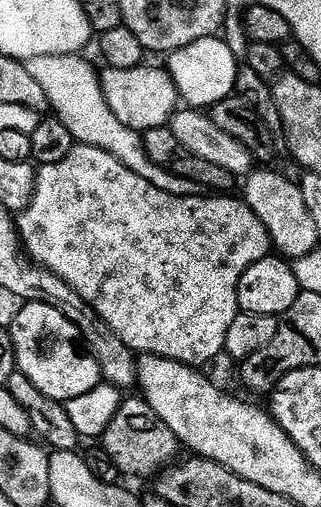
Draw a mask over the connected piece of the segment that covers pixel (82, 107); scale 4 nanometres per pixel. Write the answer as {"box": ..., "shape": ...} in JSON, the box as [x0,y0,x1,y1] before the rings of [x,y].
{"box":[25,57,207,199],"shape":[[[45,57],[25,63],[27,72],[38,81],[43,92],[47,92],[49,105],[57,112],[60,123],[72,132],[74,139],[80,145],[95,146],[131,168],[136,175],[141,176],[160,191],[183,199],[204,197],[207,192],[202,182],[185,179],[172,174],[167,169],[153,163],[145,149],[144,139],[136,130],[128,127],[117,118],[107,104],[105,90],[101,86],[100,75],[94,68],[81,61],[80,57]]]}

